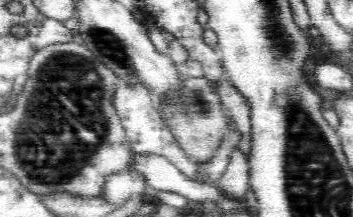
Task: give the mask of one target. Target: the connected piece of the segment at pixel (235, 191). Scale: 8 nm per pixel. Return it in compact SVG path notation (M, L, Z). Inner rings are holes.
M236 148L230 154L230 161L218 180L218 187L229 196L244 200L250 186L249 165L243 153Z

